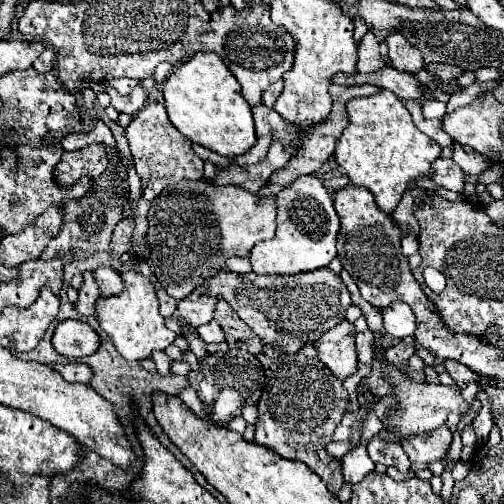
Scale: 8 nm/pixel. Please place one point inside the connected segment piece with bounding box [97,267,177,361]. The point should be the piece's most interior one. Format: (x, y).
(131, 319)

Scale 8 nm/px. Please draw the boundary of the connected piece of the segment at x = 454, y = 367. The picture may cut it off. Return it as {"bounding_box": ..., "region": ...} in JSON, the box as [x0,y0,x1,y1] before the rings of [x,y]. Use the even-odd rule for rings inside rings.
{"bounding_box":[445,361,481,389],"region":[[[445,361],[445,367],[447,367],[447,373],[455,379],[459,389],[465,389],[469,381],[477,381],[477,383],[481,381],[481,377],[477,373],[473,373],[471,369],[467,369],[465,365],[461,365],[457,361]]]}

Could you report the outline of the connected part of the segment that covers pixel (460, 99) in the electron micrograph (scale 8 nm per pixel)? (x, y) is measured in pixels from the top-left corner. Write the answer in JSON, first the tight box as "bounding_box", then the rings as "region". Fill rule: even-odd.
{"bounding_box":[447,81,499,113],"region":[[[489,81],[489,83],[483,83],[483,85],[469,85],[469,87],[463,87],[461,91],[455,91],[453,95],[451,95],[451,99],[449,99],[449,103],[447,103],[447,113],[449,111],[455,111],[457,107],[465,107],[465,105],[469,105],[473,99],[475,99],[475,95],[479,95],[479,93],[483,93],[483,91],[493,91],[495,87],[499,85],[499,81]]]}

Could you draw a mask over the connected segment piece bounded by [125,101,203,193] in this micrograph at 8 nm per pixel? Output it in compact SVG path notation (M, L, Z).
M153 101L153 103L145 105L137 115L133 115L131 125L125 129L125 135L127 135L129 147L131 147L135 169L137 169L137 173L141 173L139 177L141 179L155 179L159 185L157 187L159 193L167 185L177 183L181 179L201 179L203 177L201 157L195 155L193 143L173 127L163 103Z

